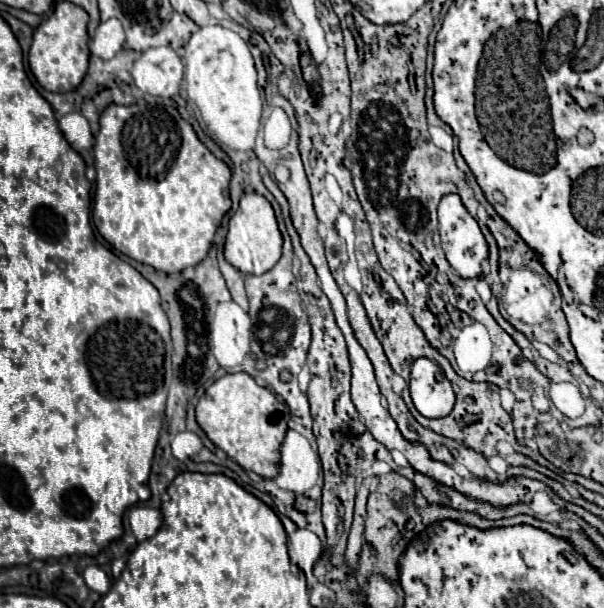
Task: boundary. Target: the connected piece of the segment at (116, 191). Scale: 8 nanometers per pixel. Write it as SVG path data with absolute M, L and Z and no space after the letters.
M111 103L101 113L93 157L97 171L93 223L113 249L165 273L183 271L205 259L223 215L231 209L231 171L199 141L195 129L175 107L139 109L139 105Z

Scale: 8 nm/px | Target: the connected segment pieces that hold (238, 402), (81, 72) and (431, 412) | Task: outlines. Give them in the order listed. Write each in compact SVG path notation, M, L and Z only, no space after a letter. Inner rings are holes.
M235 373L217 379L199 399L195 413L197 423L205 435L231 459L235 459L245 471L253 471L265 479L279 473L279 447L285 439L289 407L279 401L267 387L257 385L251 375Z
M59 1L53 13L35 29L33 43L29 49L29 67L37 83L53 93L73 91L87 73L89 47L87 47L87 13L69 3Z
M417 359L411 369L411 399L415 409L427 419L441 419L453 411L455 393L451 381L445 377L441 367L431 359Z

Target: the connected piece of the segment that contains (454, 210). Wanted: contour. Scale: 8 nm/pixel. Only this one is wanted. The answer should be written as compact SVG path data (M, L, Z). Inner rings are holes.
M455 193L445 195L439 203L437 215L439 215L439 233L441 233L443 249L445 249L445 255L447 255L447 261L451 263L451 267L465 279L481 275L481 261L487 257L487 251L489 251L487 241L485 241L477 221L465 209L461 197Z

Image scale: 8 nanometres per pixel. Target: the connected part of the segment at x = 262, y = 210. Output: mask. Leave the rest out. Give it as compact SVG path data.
M259 193L243 195L239 201L239 209L229 219L225 247L223 247L225 259L245 275L249 273L263 275L265 271L275 267L275 263L279 261L281 245L283 245L283 239L281 239L271 203Z

